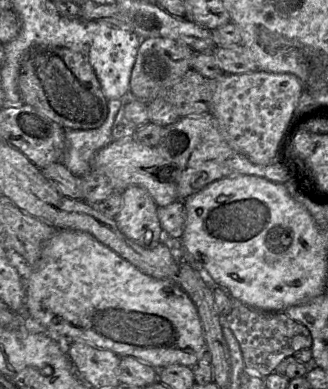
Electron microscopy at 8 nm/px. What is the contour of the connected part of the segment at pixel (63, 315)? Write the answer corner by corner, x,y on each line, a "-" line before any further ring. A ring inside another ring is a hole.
57,230
45,244
40,259
36,264
27,266
18,261
18,265
24,270
25,318
33,320
37,328
42,328
44,333
66,341
82,341
97,348
110,350
120,357
133,357
157,370
170,365
191,367
206,350
202,324
196,306
181,287
174,280
160,280
145,274
89,233
75,230

